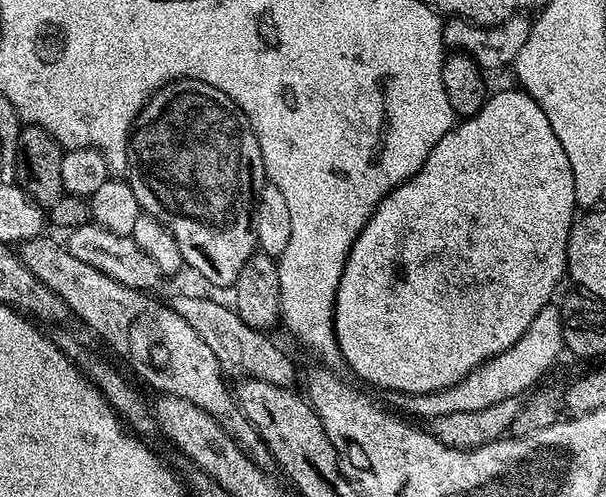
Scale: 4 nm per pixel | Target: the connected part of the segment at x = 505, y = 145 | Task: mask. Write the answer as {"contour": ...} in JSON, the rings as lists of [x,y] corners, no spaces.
{"contour":[[[522,89],[516,91],[497,91],[488,96],[481,110],[471,116],[462,118],[446,135],[439,137],[439,141],[431,149],[431,153],[427,153],[427,157],[423,160],[421,168],[419,168],[411,178],[400,183],[396,191],[388,191],[381,198],[379,205],[373,209],[373,216],[367,221],[365,228],[357,235],[356,241],[351,245],[349,256],[345,262],[345,272],[337,286],[337,296],[333,302],[333,332],[337,338],[337,347],[341,350],[341,359],[346,363],[359,378],[362,384],[370,383],[373,387],[382,387],[385,391],[402,391],[405,395],[429,395],[432,396],[438,391],[446,391],[449,387],[453,387],[460,379],[467,378],[470,373],[475,370],[480,363],[485,363],[488,359],[495,358],[499,353],[503,353],[507,349],[511,349],[515,345],[515,341],[519,341],[523,337],[523,333],[527,333],[527,329],[531,325],[531,321],[535,321],[535,317],[544,307],[550,306],[553,290],[564,280],[567,275],[567,241],[569,240],[569,231],[573,228],[575,222],[575,214],[573,210],[578,210],[578,203],[575,197],[575,177],[573,176],[571,163],[568,160],[567,153],[564,152],[563,145],[560,144],[559,138],[555,135],[549,120],[543,109],[535,100]]]}

